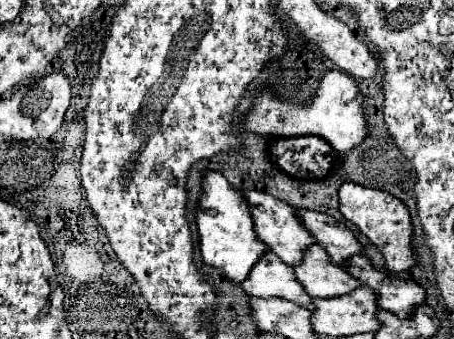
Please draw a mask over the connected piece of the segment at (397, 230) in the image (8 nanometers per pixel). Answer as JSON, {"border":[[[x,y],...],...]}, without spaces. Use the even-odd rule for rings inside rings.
{"border":[[[347,181],[339,187],[339,211],[369,239],[369,243],[379,247],[385,259],[385,269],[389,273],[401,273],[415,265],[415,257],[411,251],[411,217],[407,207],[397,197],[379,189],[367,189]]]}

